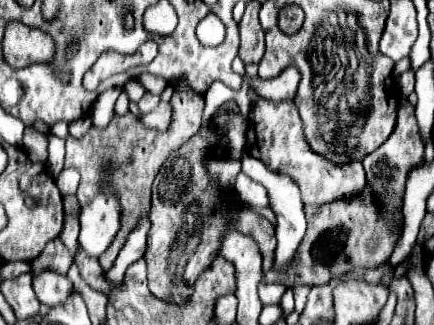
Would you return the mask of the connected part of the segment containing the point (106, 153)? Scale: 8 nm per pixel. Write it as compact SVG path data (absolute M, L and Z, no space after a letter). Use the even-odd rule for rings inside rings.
M175 91L171 97L173 105L173 121L167 131L157 131L145 127L137 115L131 111L125 115L115 115L105 129L91 127L81 139L67 137L67 155L65 167L75 167L81 173L81 183L87 181L89 187L109 195L119 201L121 205L121 228L115 235L113 243L101 259L115 259L121 250L127 235L135 228L141 215L149 216L151 207L151 183L157 175L159 167L167 159L167 155L179 149L189 137L193 137L201 129L201 113L203 113L203 95L195 91Z

